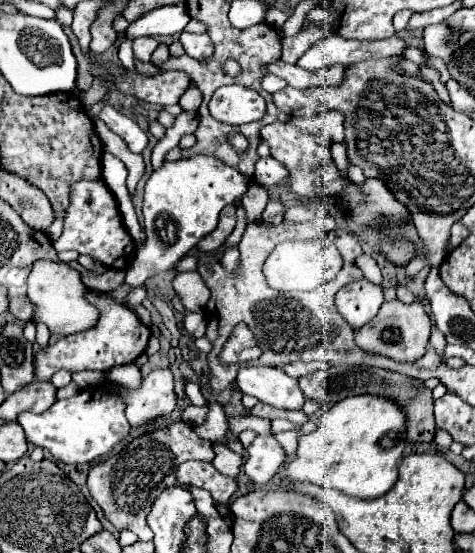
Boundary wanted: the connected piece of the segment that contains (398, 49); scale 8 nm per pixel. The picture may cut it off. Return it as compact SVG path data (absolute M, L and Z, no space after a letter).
M330 34L328 38L318 40L312 44L300 58L298 66L306 70L318 70L336 62L342 64L356 64L370 58L392 58L402 56L408 44L398 36L376 40L376 42L360 42L360 40L346 40L338 34Z

